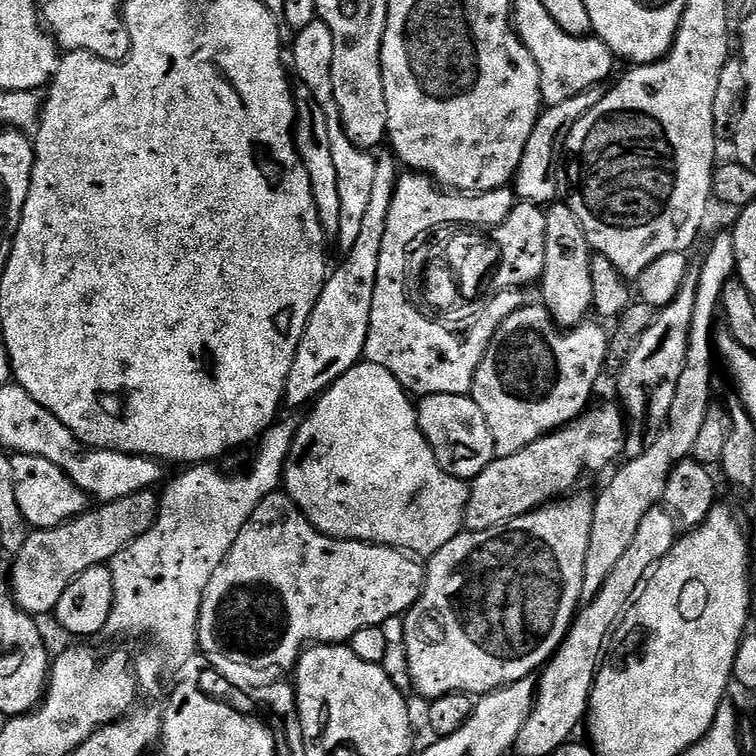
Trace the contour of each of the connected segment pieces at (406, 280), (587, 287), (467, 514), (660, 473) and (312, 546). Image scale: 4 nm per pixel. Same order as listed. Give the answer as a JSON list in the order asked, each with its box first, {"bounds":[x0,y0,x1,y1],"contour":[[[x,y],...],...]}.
[{"bounds":[363,170,518,397],"contour":[[[411,170],[405,171],[397,179],[394,198],[390,202],[390,218],[386,218],[386,235],[382,237],[382,254],[378,257],[378,282],[374,282],[374,306],[370,306],[370,326],[366,334],[363,359],[374,366],[382,366],[382,370],[390,370],[390,374],[394,374],[394,378],[398,378],[400,385],[413,397],[430,394],[469,395],[474,374],[492,340],[493,329],[481,326],[471,333],[468,339],[472,340],[462,344],[459,335],[454,336],[450,331],[444,330],[441,323],[417,313],[416,307],[410,302],[412,281],[406,264],[410,241],[415,240],[421,230],[439,226],[443,221],[484,230],[495,229],[496,225],[506,222],[510,210],[514,210],[517,202],[518,197],[511,187],[479,194],[457,194],[451,190],[441,190],[429,177]]]},{"bounds":[538,202,594,330],"contour":[[[556,202],[545,211],[546,218],[546,266],[538,289],[544,295],[543,307],[548,309],[557,324],[571,330],[585,323],[592,312],[594,290],[590,283],[590,262],[594,255],[586,234],[566,202]]]},{"bounds":[464,403,626,532],"contour":[[[619,403],[600,404],[589,407],[583,416],[571,420],[568,427],[552,433],[551,436],[538,438],[538,442],[530,442],[526,450],[518,450],[518,454],[501,456],[493,460],[476,480],[471,481],[468,489],[468,505],[464,511],[464,528],[469,532],[481,532],[491,528],[499,528],[502,524],[510,523],[535,508],[542,508],[545,504],[564,498],[577,487],[583,472],[600,472],[611,460],[619,461],[624,451],[624,437],[626,435],[626,421]]]},{"bounds":[582,230,736,601],"contour":[[[725,230],[713,238],[698,271],[698,294],[694,294],[694,315],[690,321],[686,366],[678,378],[678,390],[674,390],[674,402],[670,406],[668,420],[656,441],[649,444],[641,456],[625,459],[619,465],[621,468],[613,474],[612,481],[601,490],[600,497],[595,497],[594,526],[590,526],[590,546],[586,549],[586,566],[582,578],[582,597],[585,601],[593,600],[602,590],[610,570],[618,566],[618,561],[622,559],[622,554],[626,554],[630,542],[634,542],[634,534],[638,534],[642,518],[646,518],[649,510],[663,501],[670,474],[677,464],[691,457],[692,447],[702,430],[702,421],[706,418],[706,410],[713,403],[712,356],[714,360],[716,316],[718,320],[722,290],[733,283],[736,276],[736,251],[731,231]]]},{"bounds":[198,491,425,669],"contour":[[[283,491],[271,492],[262,502],[258,502],[258,510],[250,514],[246,526],[235,540],[234,546],[230,546],[230,554],[214,570],[214,578],[210,578],[210,586],[206,586],[200,617],[198,618],[198,648],[201,653],[209,657],[229,656],[232,660],[241,660],[252,668],[288,668],[295,669],[296,662],[305,648],[314,644],[344,644],[351,642],[358,630],[366,630],[366,626],[379,628],[386,618],[404,616],[418,602],[418,598],[424,589],[425,565],[419,559],[413,558],[407,552],[401,552],[399,548],[385,548],[383,544],[364,544],[360,540],[339,540],[336,536],[328,536],[320,532],[315,526],[300,513],[300,507]]]}]

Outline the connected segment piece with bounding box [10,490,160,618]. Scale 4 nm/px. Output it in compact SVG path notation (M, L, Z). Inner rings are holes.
M149 490L135 492L126 498L110 500L94 508L56 528L37 528L29 531L26 546L22 546L22 550L11 561L12 576L10 575L12 597L16 599L16 605L29 616L41 618L40 616L46 615L47 612L48 615L55 613L62 594L66 594L66 586L70 586L70 582L74 582L78 574L86 574L86 570L107 565L122 549L130 546L130 542L146 534L146 530L150 530L150 526L156 521L160 511L160 501L155 491Z

